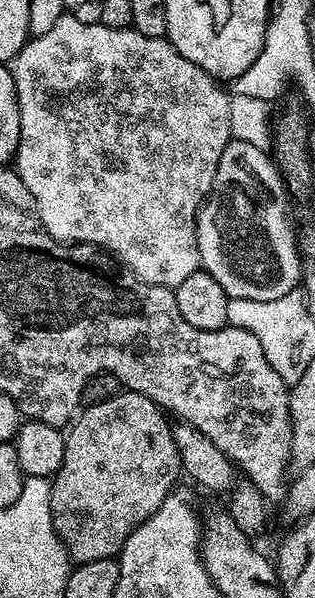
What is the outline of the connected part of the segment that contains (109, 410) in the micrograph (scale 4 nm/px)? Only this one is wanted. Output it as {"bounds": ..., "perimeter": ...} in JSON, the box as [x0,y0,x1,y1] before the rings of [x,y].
{"bounds":[50,390,183,564],"perimeter":[[[123,390],[116,397],[91,403],[85,409],[87,411],[83,410],[65,432],[62,468],[52,476],[50,485],[54,528],[75,564],[115,558],[130,534],[160,509],[162,502],[177,488],[174,486],[178,483],[178,475],[183,474],[171,420],[147,395]]]}

